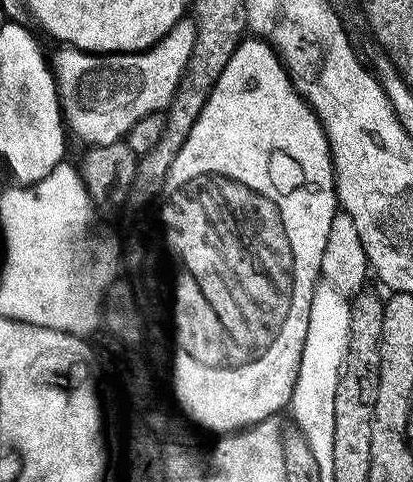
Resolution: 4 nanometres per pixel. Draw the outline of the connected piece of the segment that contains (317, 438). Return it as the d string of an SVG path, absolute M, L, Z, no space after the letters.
M318 284L312 293L308 313L307 335L304 339L303 355L297 368L296 383L290 397L289 411L292 411L296 428L300 429L309 444L316 464L328 464L334 455L334 397L338 371L346 355L348 330L344 318L339 315L343 307L340 296L332 286Z

